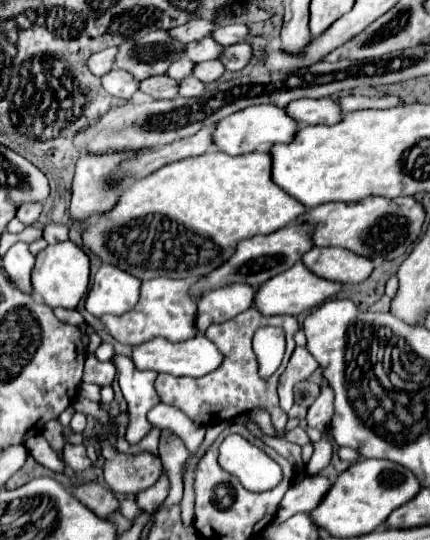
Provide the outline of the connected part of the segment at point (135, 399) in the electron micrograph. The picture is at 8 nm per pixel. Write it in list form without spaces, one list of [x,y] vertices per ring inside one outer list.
[[[114,355],[112,361],[118,367],[120,389],[124,393],[124,399],[128,403],[128,413],[130,413],[126,439],[130,443],[138,443],[152,429],[152,425],[146,419],[146,413],[160,403],[160,397],[156,395],[156,389],[154,389],[154,381],[158,373],[136,369],[132,359],[124,355]]]

